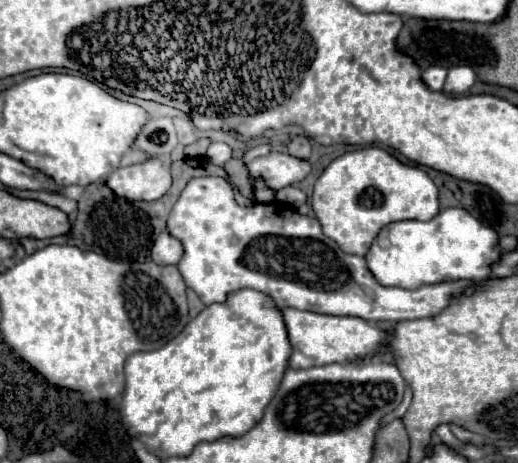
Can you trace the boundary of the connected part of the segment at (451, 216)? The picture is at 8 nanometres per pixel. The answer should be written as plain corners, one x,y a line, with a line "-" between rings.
443,208
427,222
391,222
379,232
365,258
379,284
413,290
423,284
485,280
491,276
491,266
499,262
501,254
497,230
481,224
463,208

